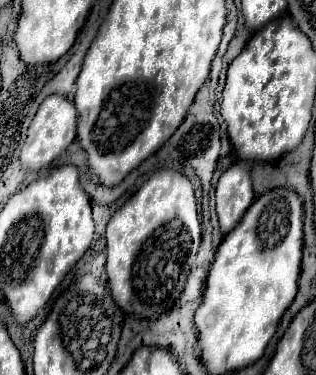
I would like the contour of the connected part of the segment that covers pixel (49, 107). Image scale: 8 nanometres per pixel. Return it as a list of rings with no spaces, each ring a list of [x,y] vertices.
[[[53,94],[49,98],[45,98],[27,130],[27,140],[21,148],[21,166],[25,170],[39,170],[49,166],[55,158],[61,156],[61,152],[67,150],[67,146],[75,140],[77,136],[77,112],[75,112],[75,104],[59,94]]]

